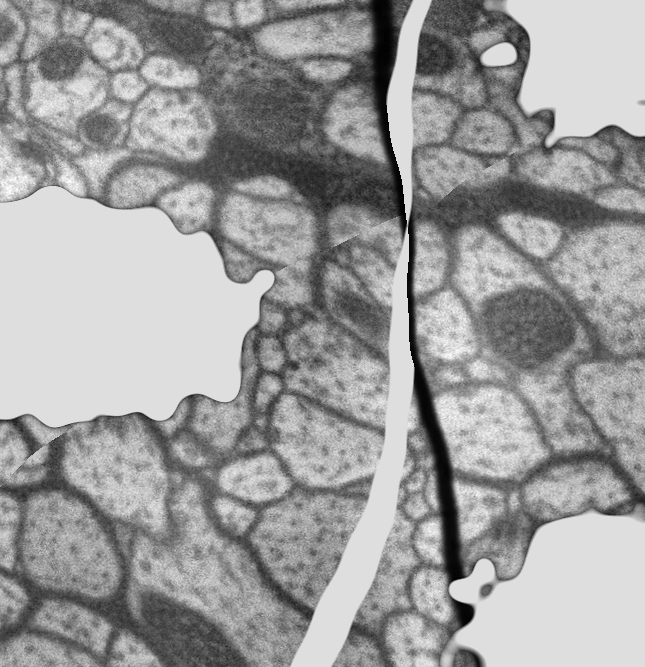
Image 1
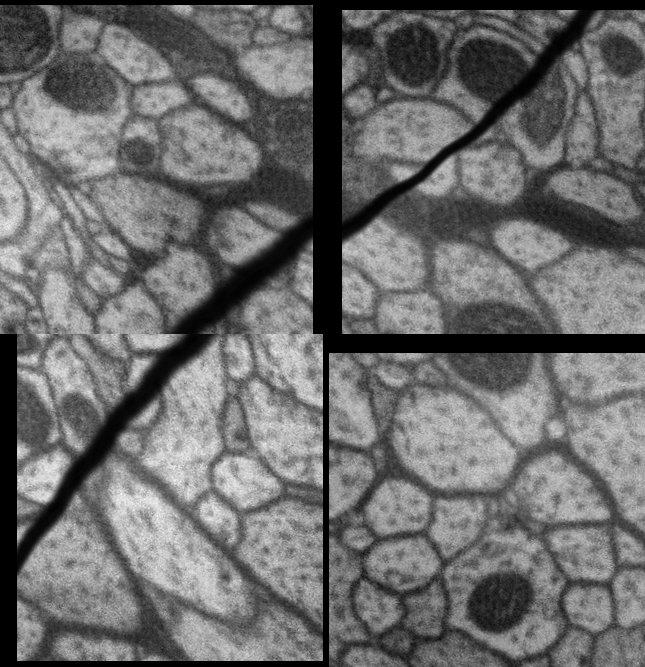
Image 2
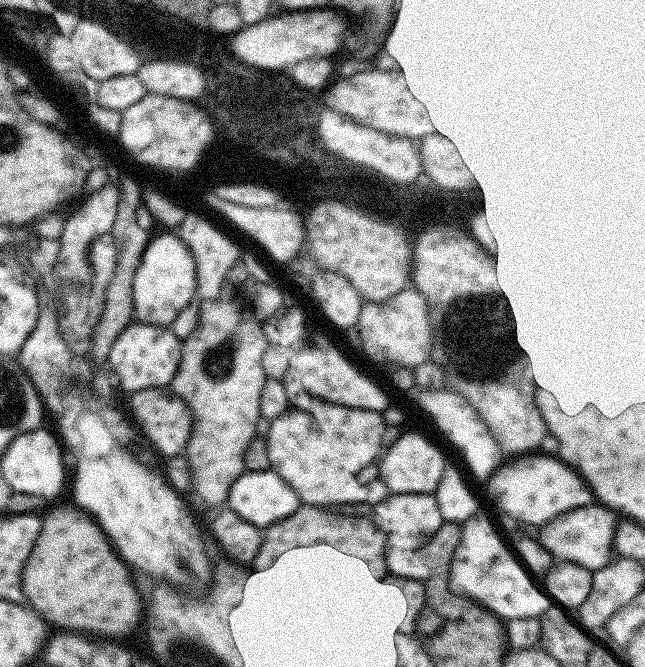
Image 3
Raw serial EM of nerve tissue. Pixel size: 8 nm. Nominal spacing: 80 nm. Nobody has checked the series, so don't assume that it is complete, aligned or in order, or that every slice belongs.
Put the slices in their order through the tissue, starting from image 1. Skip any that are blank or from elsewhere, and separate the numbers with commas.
1, 3, 2

